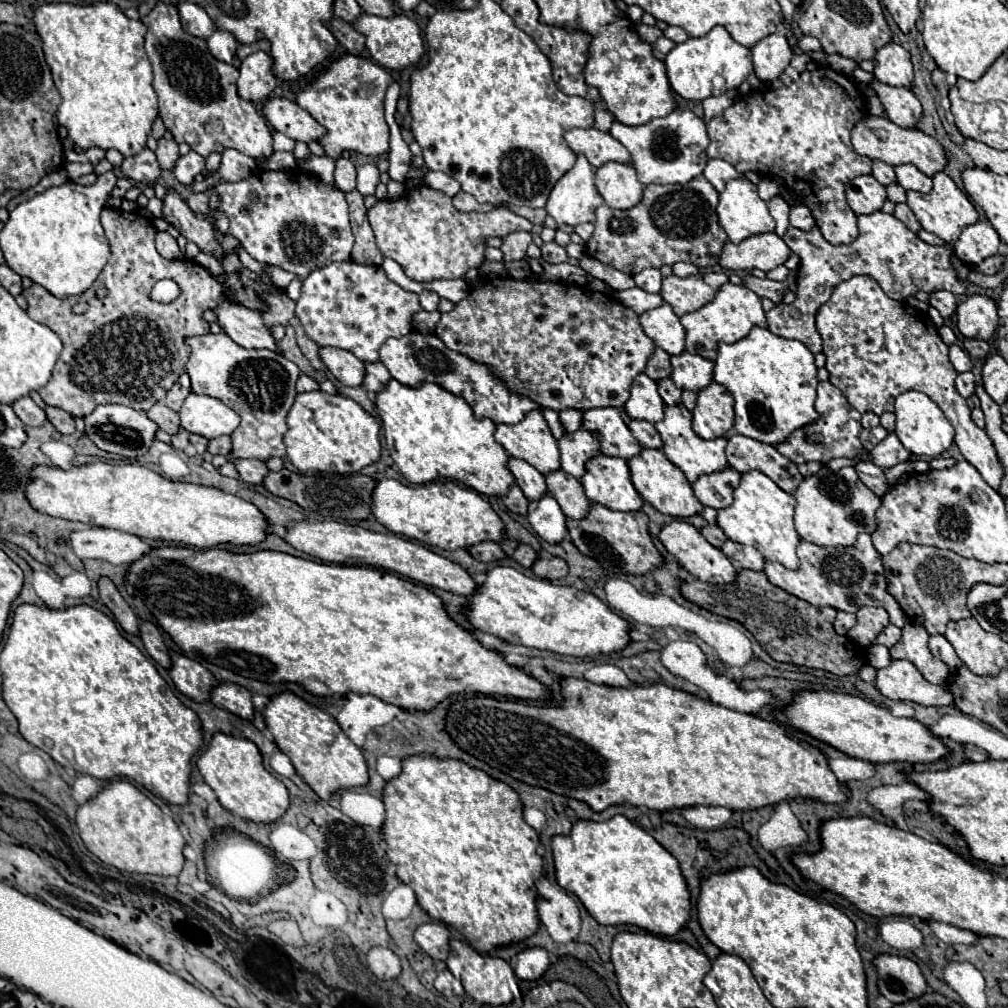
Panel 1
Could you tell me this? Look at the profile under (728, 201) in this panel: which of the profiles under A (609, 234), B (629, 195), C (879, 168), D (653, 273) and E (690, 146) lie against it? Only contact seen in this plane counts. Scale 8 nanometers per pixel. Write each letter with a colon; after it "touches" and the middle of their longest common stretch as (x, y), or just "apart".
A: touches (717, 218)
B: apart
C: apart
D: apart
E: apart

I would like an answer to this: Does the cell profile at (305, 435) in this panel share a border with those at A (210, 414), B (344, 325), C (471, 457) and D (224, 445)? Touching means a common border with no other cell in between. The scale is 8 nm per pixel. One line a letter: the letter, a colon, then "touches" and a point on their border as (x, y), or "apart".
A: apart
B: apart
C: touches (380, 424)
D: apart

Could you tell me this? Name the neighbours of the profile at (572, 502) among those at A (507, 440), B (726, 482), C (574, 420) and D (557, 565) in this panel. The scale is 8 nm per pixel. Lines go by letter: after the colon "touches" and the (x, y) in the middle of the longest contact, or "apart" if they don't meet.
A: touches (551, 470)
B: apart
C: apart
D: apart

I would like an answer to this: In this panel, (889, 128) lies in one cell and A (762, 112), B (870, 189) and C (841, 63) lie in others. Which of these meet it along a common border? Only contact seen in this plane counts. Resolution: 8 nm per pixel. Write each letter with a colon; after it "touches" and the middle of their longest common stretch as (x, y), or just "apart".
A: touches (852, 143)
B: apart
C: apart

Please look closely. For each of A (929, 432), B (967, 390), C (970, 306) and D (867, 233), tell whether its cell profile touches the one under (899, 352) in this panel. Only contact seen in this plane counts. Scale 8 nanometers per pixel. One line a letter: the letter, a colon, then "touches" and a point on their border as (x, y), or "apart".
A: touches (934, 402)
B: touches (957, 390)
C: apart
D: touches (834, 290)

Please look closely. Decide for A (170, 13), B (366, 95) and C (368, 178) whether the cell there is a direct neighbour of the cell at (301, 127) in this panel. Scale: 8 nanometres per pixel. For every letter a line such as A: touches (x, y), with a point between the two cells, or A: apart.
A: touches (266, 120)
B: touches (312, 118)
C: apart

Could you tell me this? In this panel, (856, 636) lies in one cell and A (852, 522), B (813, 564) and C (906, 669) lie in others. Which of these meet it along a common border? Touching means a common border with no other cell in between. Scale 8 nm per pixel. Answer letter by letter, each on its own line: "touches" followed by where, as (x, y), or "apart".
A: apart
B: touches (876, 606)
C: apart

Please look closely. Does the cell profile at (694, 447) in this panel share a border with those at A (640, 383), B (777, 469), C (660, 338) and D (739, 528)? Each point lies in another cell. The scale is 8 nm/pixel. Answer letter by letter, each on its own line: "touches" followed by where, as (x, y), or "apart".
A: touches (663, 414)
B: touches (725, 452)
C: apart
D: apart

